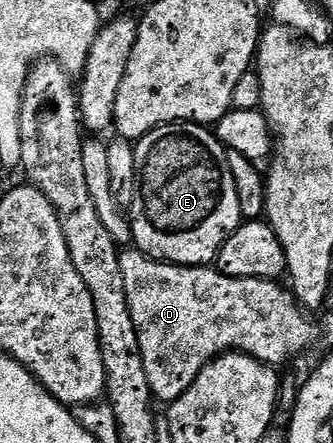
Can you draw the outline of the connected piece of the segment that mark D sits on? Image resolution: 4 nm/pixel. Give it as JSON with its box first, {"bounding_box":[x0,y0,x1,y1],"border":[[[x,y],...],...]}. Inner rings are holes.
{"bounding_box":[118,250,316,401],"border":[[[137,250],[129,251],[123,251],[118,261],[124,274],[124,290],[128,294],[132,322],[140,338],[144,374],[148,374],[148,386],[155,401],[178,400],[180,394],[184,394],[188,386],[196,382],[200,370],[226,352],[243,352],[246,356],[255,356],[264,364],[278,366],[289,354],[290,348],[294,352],[302,352],[314,338],[316,340],[316,324],[309,320],[311,317],[297,303],[290,302],[287,308],[274,304],[282,296],[275,281],[226,276],[214,266],[188,268],[184,264],[152,260]]]}

